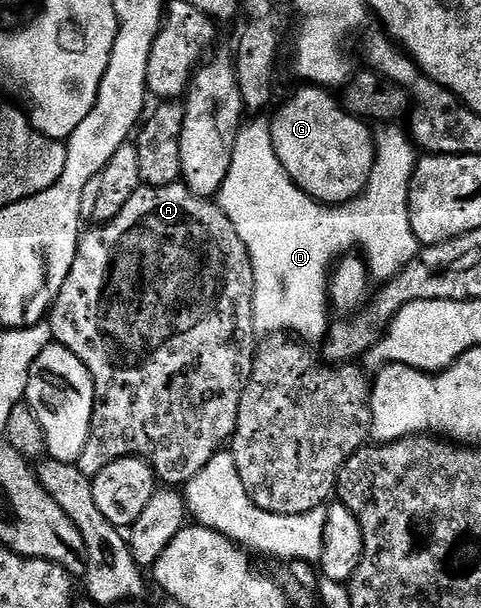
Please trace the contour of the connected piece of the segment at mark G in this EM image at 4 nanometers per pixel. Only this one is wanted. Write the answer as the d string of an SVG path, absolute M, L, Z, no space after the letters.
M311 83L305 84L284 106L277 117L271 118L272 146L290 179L308 197L313 197L321 205L335 207L363 194L376 162L376 138L369 122L344 112L339 100L331 97L329 90Z

